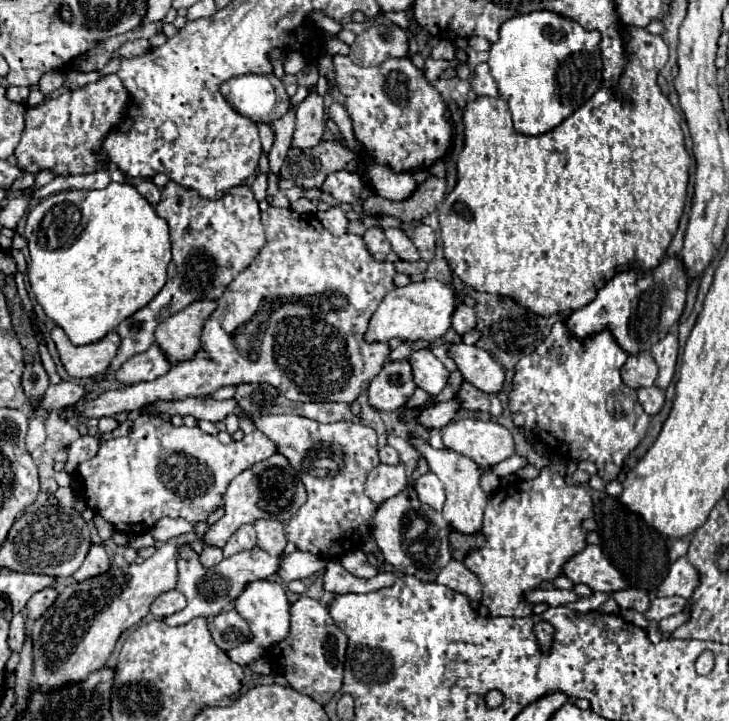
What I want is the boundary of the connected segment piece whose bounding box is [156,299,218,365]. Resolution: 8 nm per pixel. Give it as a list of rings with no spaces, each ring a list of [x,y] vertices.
[[[196,301],[158,325],[156,343],[172,365],[194,359],[194,355],[200,351],[204,321],[214,313],[216,307],[216,301]]]

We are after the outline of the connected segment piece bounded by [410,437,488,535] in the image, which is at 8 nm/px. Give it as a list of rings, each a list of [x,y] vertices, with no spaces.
[[[412,437],[410,441],[416,451],[428,461],[430,465],[430,471],[438,475],[438,479],[444,483],[444,493],[446,493],[446,501],[444,501],[444,507],[442,507],[442,515],[446,517],[448,525],[452,525],[456,531],[464,533],[464,535],[474,535],[482,529],[482,517],[484,517],[484,509],[486,509],[486,493],[482,493],[478,481],[480,481],[480,473],[478,473],[478,465],[456,453],[456,451],[450,451],[450,449],[444,449],[444,451],[436,451],[432,449],[426,441],[422,441],[420,437]]]

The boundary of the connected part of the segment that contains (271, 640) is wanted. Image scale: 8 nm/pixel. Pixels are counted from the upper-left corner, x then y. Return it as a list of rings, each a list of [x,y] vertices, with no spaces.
[[[260,579],[260,581],[246,585],[242,595],[236,599],[236,611],[246,619],[250,627],[250,635],[252,635],[246,643],[238,645],[234,651],[228,653],[228,657],[242,667],[252,663],[258,657],[264,657],[274,645],[284,641],[290,633],[290,603],[286,599],[284,589],[274,581]]]

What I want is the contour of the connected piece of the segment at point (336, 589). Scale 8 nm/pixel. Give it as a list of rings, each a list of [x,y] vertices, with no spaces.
[[[330,561],[326,565],[326,573],[324,573],[324,589],[342,595],[342,593],[370,593],[370,591],[378,591],[384,587],[392,587],[396,583],[398,575],[396,573],[386,573],[386,571],[378,571],[374,577],[370,579],[362,579],[356,577],[352,573],[348,573],[340,561]]]

